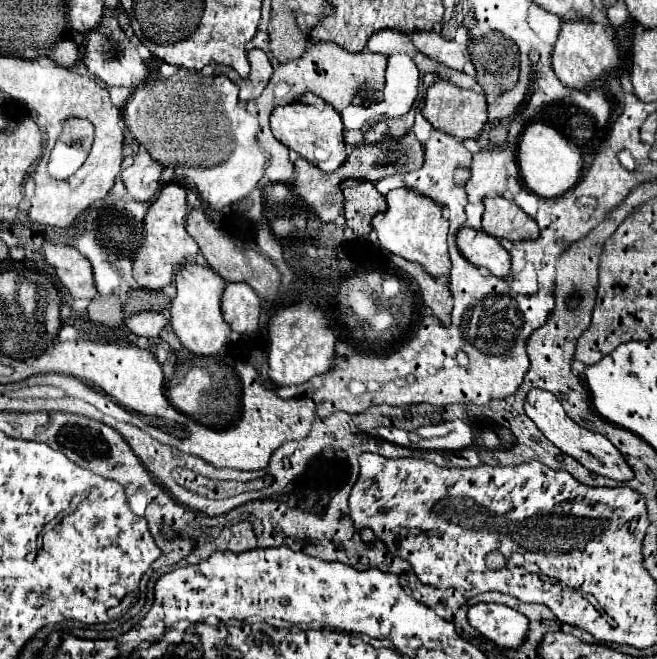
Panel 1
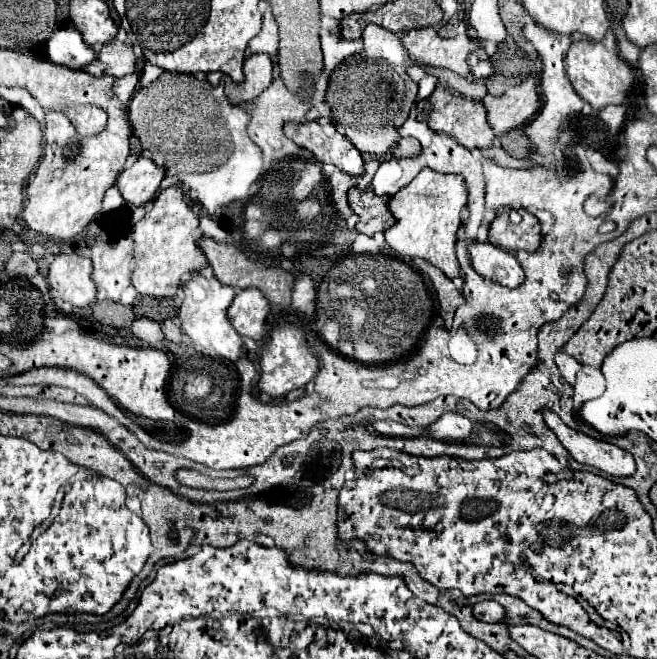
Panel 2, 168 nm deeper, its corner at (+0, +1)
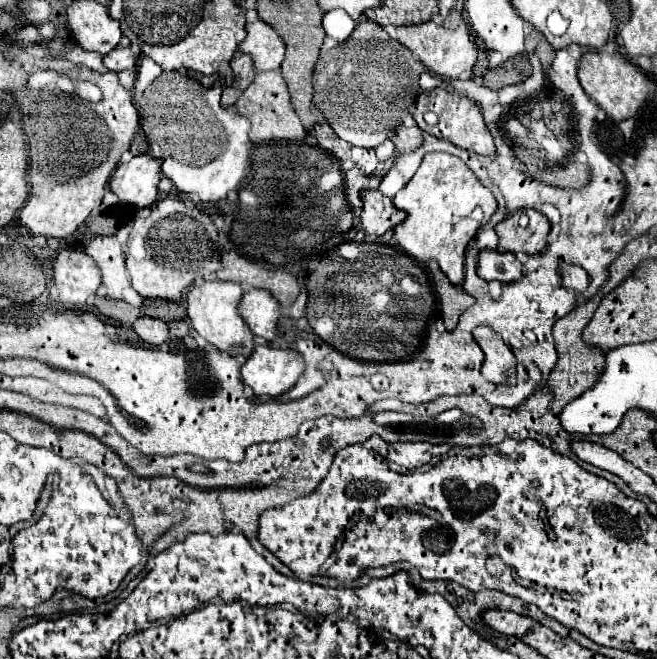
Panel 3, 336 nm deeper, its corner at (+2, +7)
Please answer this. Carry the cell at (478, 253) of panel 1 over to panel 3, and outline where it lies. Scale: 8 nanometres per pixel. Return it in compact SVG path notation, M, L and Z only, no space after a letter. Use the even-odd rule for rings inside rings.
M483 250L479 254L479 266L477 266L477 274L491 282L517 282L523 276L523 266L521 262L513 256L513 254L501 254L495 250Z

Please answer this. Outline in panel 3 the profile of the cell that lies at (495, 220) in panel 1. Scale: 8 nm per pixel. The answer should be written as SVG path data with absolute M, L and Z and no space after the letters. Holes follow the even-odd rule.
M527 210L527 214L531 218L527 228L519 226L517 214L507 216L495 226L495 232L499 236L497 252L525 252L529 256L543 252L543 248L547 246L547 236L551 232L551 222L537 210Z

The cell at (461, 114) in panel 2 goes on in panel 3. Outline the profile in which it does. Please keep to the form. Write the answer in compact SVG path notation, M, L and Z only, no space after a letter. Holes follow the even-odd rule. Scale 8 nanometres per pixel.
M435 88L431 92L423 92L419 96L419 102L417 102L417 110L415 110L415 120L419 124L421 130L429 132L431 136L437 136L437 138L445 138L449 140L451 144L455 144L457 148L463 148L463 150L471 150L479 156L495 156L497 154L497 148L495 148L495 142L493 142L493 136L491 132L487 130L485 122L483 122L483 116L479 114L479 108L473 100L453 92L453 90L445 90L445 88ZM427 110L433 110L437 116L439 116L439 122L435 126L427 124L423 120L423 114Z

